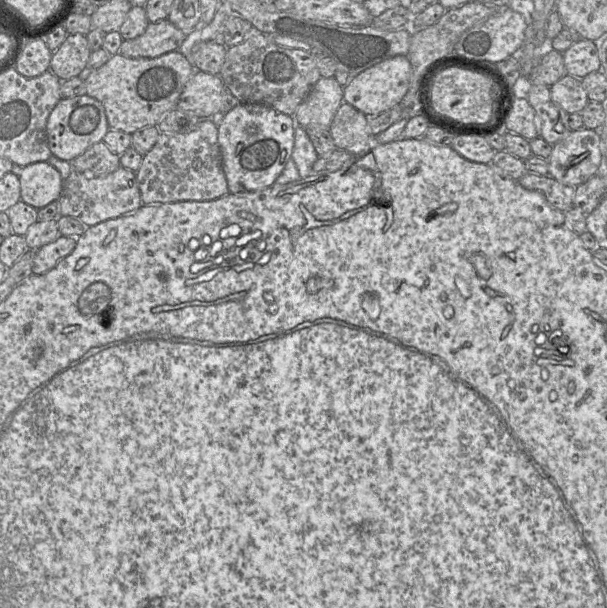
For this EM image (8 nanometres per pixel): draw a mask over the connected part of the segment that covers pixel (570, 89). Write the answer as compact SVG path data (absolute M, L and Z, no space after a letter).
M565 74L550 86L552 100L568 114L581 113L589 102L582 79Z

